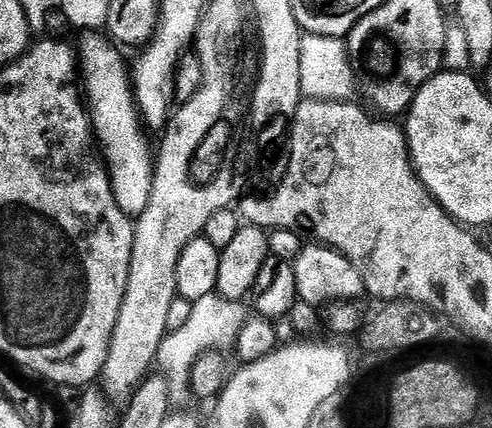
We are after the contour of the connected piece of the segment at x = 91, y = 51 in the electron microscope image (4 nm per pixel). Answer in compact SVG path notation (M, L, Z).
M87 35L77 49L81 62L81 89L85 94L85 104L91 114L91 128L95 130L95 140L101 148L107 171L111 175L113 199L125 215L138 219L149 207L149 195L153 191L155 161L153 151L145 145L143 125L135 107L133 77L129 65L123 62L120 50L106 36Z

